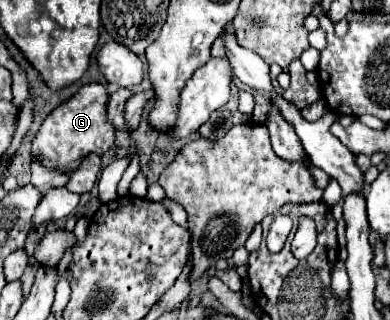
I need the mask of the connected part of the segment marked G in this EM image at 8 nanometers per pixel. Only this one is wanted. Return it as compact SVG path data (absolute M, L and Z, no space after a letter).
M89 83L83 85L69 101L55 107L33 139L31 159L41 161L41 165L47 169L61 169L61 173L71 173L87 153L101 155L111 149L115 129L105 119L107 95L109 91L101 83Z

